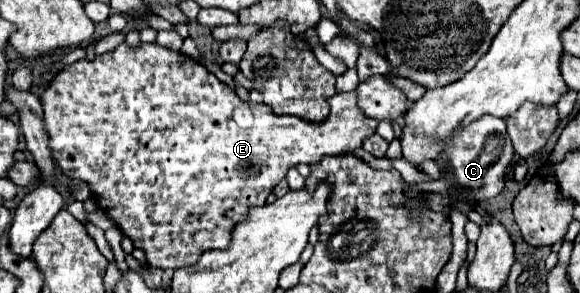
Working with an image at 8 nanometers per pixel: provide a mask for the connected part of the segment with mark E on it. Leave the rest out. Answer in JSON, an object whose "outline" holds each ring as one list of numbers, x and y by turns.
{"outline":[[120,44,114,52,106,52,94,58,94,62,82,58,64,70,60,70,54,80,50,82,48,90,40,98,42,108,44,108,44,122,46,122,46,132,50,136,50,150,56,166,62,168,62,172,74,180,84,180,94,188,94,198,98,206,122,228,122,232,134,242,136,248,142,248,146,252,146,260,150,266,158,266,162,270,176,270,180,266,190,266,198,262,202,252,206,250,222,250,228,248,232,240,232,232,238,222,246,220,250,214,250,208,264,206,268,194,274,190,274,186,286,176,288,168,296,164,314,164,322,160,322,156,338,156,344,152,354,152,356,148,362,146,364,138,372,136,376,132,376,120,370,120,370,116,362,114,356,106,356,92,344,92,344,94,334,94,328,104,330,104,330,114,322,122,310,122,302,120,300,116,276,116,270,112,268,106,264,104,254,104,254,102,242,102,232,88,222,84,206,66,200,62,192,60,190,56,184,56,182,52,174,52,168,48,154,44,140,44,138,48,130,48,128,44]]}

